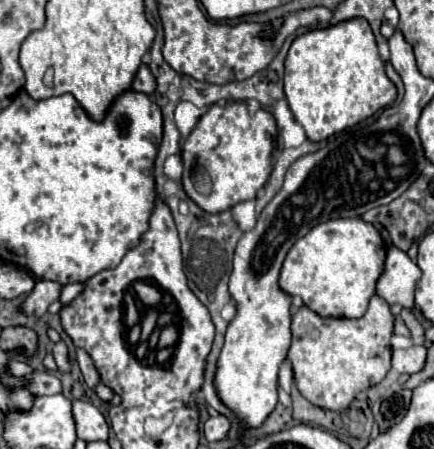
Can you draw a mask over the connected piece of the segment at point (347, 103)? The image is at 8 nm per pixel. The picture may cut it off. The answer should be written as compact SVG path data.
M350 18L348 22L338 22L334 26L310 30L298 36L288 50L284 64L284 94L296 122L304 128L310 142L326 140L328 136L370 118L374 112L396 100L396 86L384 72L384 62L378 54L374 34L364 18Z

